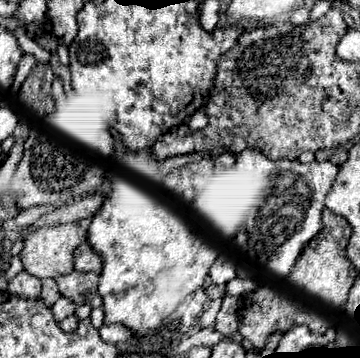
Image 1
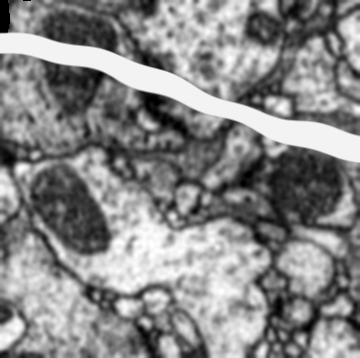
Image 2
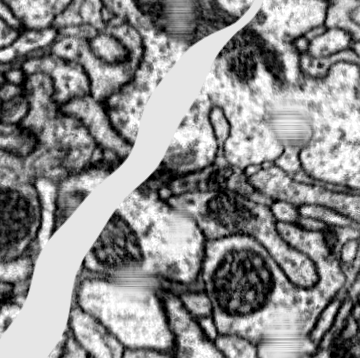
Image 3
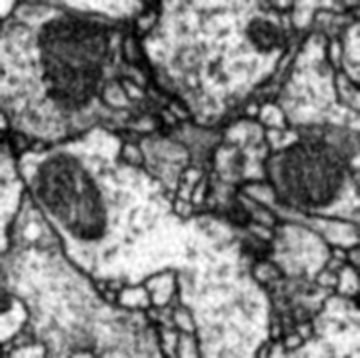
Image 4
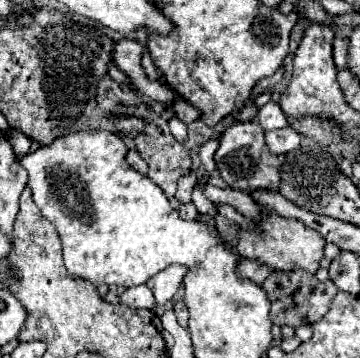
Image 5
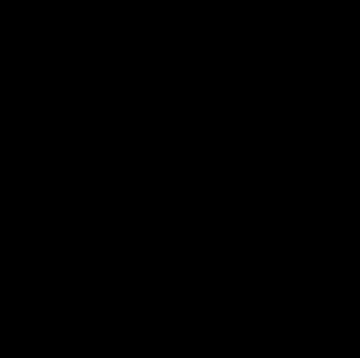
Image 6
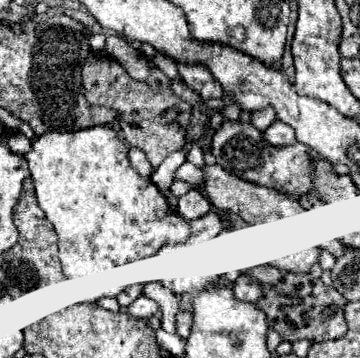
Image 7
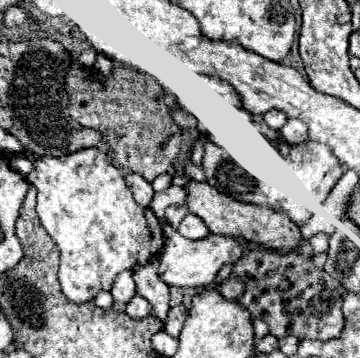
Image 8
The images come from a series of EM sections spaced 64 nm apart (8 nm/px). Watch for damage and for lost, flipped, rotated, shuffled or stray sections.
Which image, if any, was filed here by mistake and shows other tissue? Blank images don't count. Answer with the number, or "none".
3

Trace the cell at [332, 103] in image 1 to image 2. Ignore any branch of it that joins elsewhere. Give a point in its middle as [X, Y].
[49, 87]

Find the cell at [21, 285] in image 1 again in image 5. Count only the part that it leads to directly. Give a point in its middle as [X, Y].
[346, 271]

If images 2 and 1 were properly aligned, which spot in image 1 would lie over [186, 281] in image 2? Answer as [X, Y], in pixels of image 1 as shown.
[191, 249]

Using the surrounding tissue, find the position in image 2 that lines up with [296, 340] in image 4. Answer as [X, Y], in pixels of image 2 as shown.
[293, 352]

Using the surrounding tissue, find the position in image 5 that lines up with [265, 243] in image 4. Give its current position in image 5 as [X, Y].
[265, 243]

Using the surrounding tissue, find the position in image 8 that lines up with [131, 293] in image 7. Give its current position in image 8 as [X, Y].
[122, 292]

